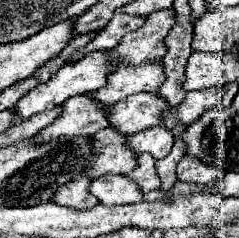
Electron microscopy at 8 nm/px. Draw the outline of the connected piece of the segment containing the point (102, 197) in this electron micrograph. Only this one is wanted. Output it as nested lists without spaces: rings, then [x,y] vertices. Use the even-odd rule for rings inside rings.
[[[105,173],[105,177],[97,177],[91,183],[91,193],[103,205],[127,205],[145,201],[141,189],[137,189],[137,185],[133,185],[133,181],[129,181],[129,177],[121,173]]]

